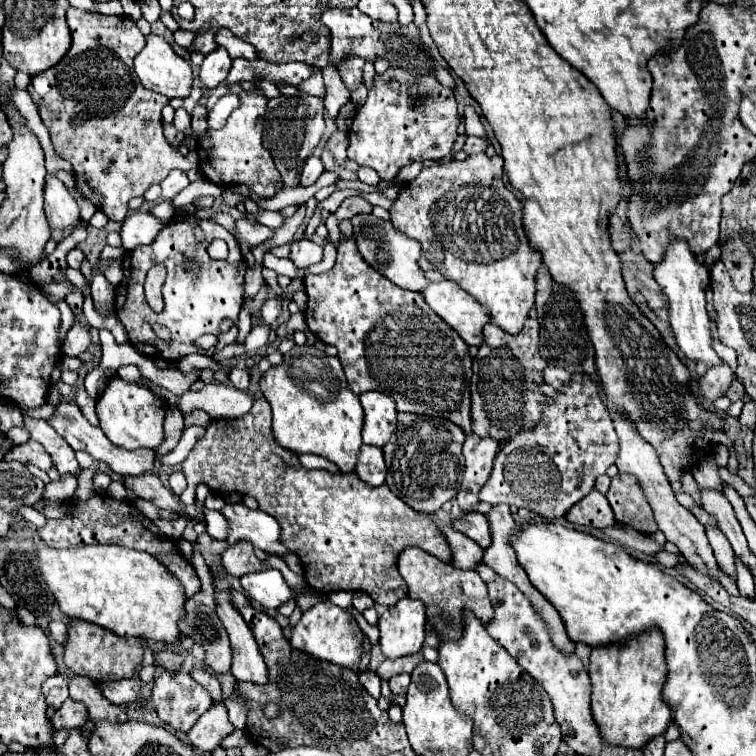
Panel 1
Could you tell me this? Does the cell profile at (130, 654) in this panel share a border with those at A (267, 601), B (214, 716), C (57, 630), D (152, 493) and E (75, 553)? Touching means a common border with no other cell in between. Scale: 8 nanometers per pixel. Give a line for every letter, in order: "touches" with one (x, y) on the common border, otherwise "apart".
A: apart
B: apart
C: touches (67, 634)
D: apart
E: touches (108, 629)

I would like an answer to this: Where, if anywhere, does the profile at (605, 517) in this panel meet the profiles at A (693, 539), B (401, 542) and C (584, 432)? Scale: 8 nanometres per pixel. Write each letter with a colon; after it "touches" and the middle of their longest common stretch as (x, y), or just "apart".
A: apart
B: apart
C: touches (576, 502)

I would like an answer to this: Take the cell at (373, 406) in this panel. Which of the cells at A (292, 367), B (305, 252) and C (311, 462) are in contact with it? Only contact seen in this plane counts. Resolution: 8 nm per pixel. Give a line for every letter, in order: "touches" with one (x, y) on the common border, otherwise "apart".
A: touches (363, 419)
B: apart
C: apart

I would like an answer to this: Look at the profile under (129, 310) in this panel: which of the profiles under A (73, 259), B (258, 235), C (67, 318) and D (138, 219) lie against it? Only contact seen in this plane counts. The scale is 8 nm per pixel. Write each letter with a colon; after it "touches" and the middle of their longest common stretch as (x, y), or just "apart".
A: apart
B: touches (242, 254)
C: apart
D: touches (147, 244)

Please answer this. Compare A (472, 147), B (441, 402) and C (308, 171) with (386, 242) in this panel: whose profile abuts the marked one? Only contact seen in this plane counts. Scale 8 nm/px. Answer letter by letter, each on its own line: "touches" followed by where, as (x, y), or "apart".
A: apart
B: touches (380, 272)
C: apart

